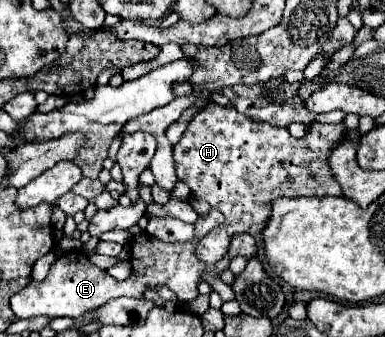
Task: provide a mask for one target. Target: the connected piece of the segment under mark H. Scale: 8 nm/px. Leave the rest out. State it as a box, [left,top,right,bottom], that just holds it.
[174,103,346,263]

